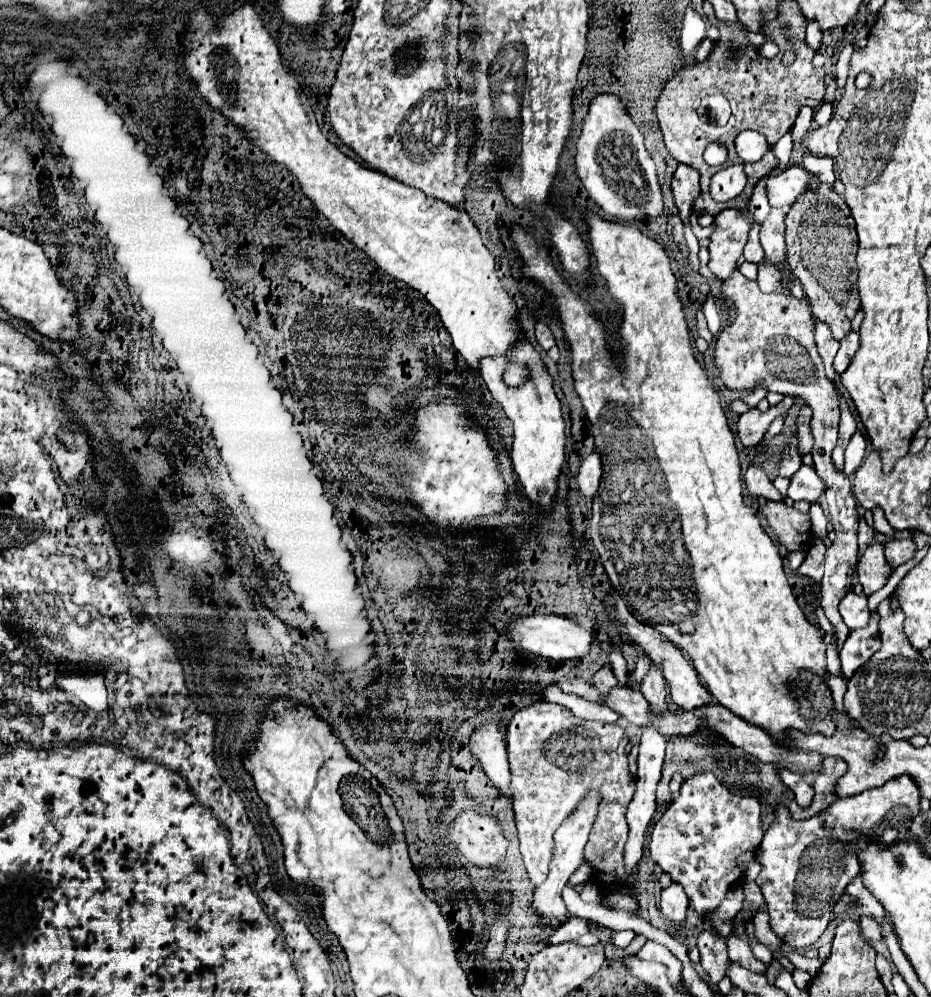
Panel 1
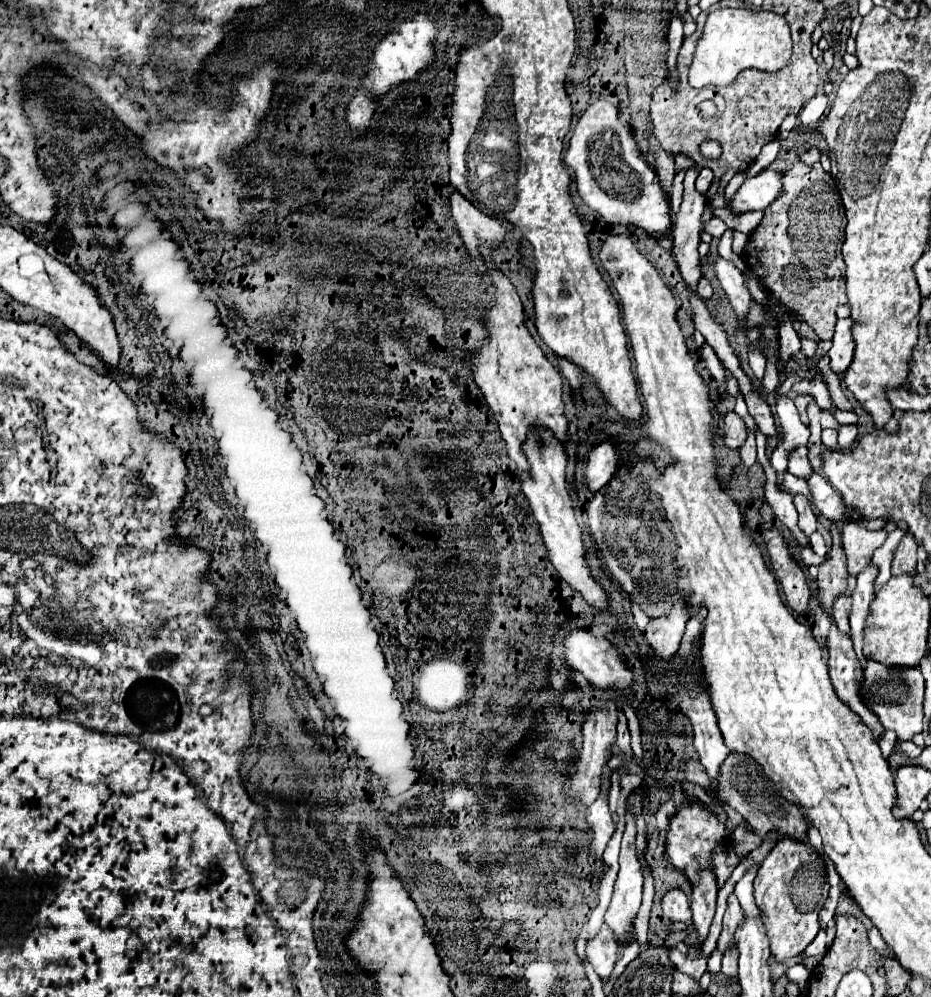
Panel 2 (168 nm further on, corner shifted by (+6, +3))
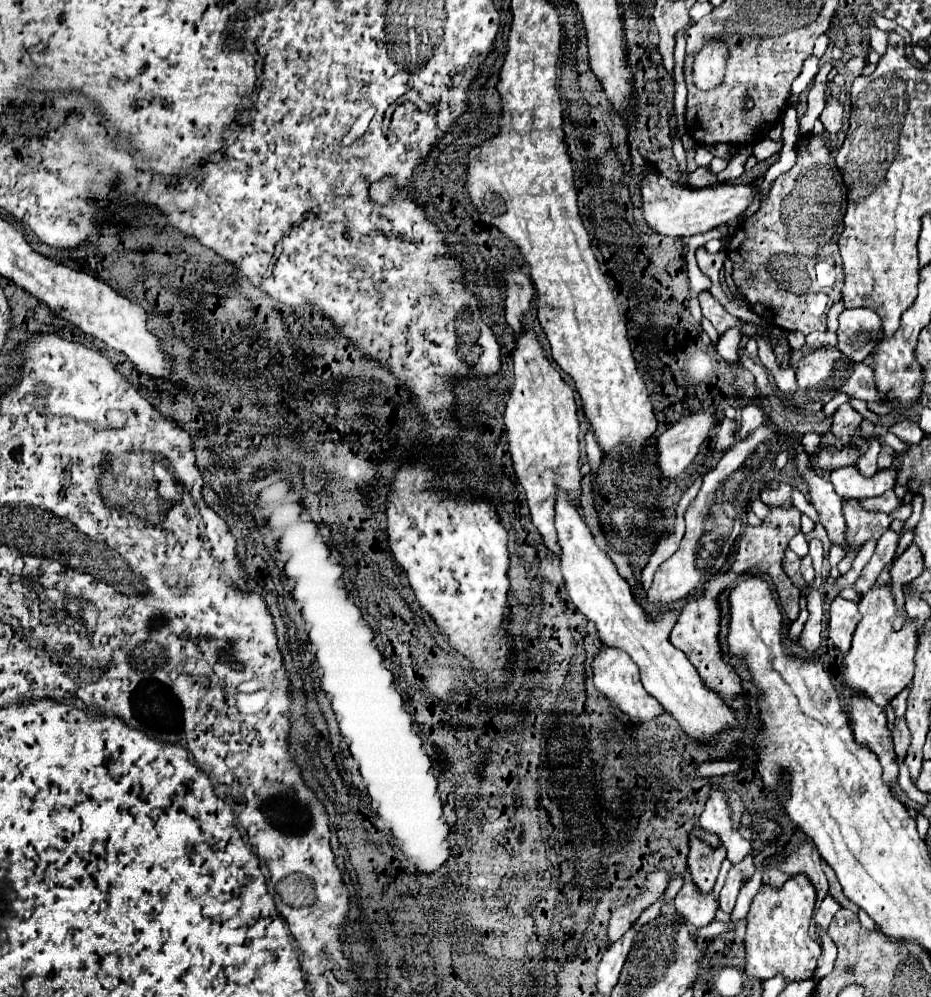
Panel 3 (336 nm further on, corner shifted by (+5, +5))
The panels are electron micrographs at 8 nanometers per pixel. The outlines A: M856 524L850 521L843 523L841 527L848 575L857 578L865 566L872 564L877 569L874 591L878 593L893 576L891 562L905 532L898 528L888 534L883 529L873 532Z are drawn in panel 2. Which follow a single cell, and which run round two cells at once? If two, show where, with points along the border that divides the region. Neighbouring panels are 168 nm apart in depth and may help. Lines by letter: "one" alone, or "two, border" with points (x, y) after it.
A: two, border (887, 534), (884, 541), (873, 552), (870, 558), (871, 563)

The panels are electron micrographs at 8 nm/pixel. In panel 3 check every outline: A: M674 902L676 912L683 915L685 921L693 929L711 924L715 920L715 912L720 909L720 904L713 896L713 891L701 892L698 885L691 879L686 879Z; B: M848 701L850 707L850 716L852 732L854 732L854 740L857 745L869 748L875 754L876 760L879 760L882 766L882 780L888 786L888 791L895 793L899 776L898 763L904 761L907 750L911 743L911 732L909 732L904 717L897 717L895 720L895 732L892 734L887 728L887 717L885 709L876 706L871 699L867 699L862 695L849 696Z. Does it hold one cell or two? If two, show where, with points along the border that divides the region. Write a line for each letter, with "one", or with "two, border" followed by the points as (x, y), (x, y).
A: one
B: two, border (892, 734), (890, 738), (897, 764)

